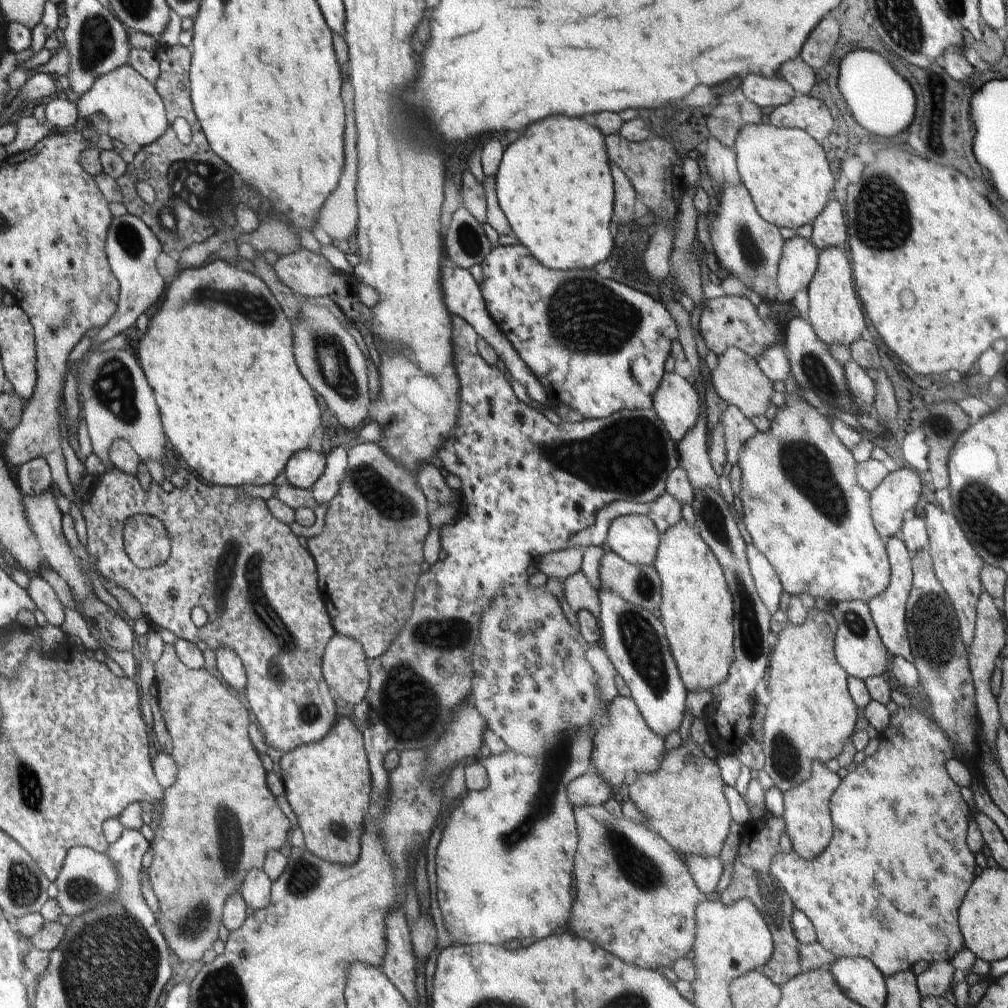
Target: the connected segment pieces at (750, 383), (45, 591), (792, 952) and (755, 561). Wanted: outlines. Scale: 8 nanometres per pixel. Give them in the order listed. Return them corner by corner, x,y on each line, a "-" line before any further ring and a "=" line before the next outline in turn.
727,348
719,358
717,366
711,372
711,386
717,392
719,398
723,398
729,406
737,406
743,416
757,418
763,416
767,410
767,404
771,402
771,380
759,370
757,360
745,354
739,348
=
29,576
27,594
33,600
33,604
37,606
37,610
41,614
45,614
49,626
59,628
63,624
63,604
57,600
57,596
55,596
53,588
49,586
49,582
45,582
39,576
=
765,814
759,820
745,822
741,828
743,828
741,842
739,842
739,848
737,848
737,854
733,860
733,868
731,868
737,872
731,872
731,882
719,894
719,900
725,906
733,906
739,900
751,900
753,906
759,910
759,914
767,922
767,928
773,938
773,954
771,954
769,962
759,970
773,984
777,984
781,988
785,982
789,982
791,978
801,974
801,964
799,964
799,954
797,954
799,940
793,936
793,928
791,928
791,914
795,912
795,906
769,870
773,856
779,852
779,836
785,832
785,822
783,822
783,818
=
749,544
747,546
747,560
749,560
749,570
755,582
755,590
761,598
761,602
765,604
765,608
773,614
775,610
779,610
779,596
783,590
775,570
771,568
771,564
765,560
763,554
759,554
759,550

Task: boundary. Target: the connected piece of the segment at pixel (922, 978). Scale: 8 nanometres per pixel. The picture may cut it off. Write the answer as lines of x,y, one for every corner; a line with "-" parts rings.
935,962
925,970
923,974
917,976
917,990
921,998
941,998
951,986
955,968
951,962

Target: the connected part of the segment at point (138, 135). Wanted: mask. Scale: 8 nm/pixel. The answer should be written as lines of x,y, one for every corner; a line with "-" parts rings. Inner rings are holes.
121,66
105,76
99,76
89,92
85,92
77,102
77,116
89,118
89,114
99,114
101,118
107,118
107,136
111,140
121,142
123,146
135,144
139,148
151,146
155,140
159,140
167,130
167,114
163,100
159,98
153,84
149,84
139,72
135,72
131,66

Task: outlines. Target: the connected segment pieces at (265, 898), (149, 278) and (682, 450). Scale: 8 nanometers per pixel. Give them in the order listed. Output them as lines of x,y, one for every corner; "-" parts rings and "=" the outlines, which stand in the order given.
249,870
239,886
241,898
245,900
247,908
253,912
265,908
271,900
271,884
269,878
263,874
263,870
=
125,214
125,216
111,220
111,224
107,228
107,238
105,238
105,256
107,256
111,274
119,282
119,302
117,302
117,310
111,316
111,320
105,326
101,326
97,336
91,338
91,348
97,348
105,340
109,340
109,338
121,334
123,330
127,330
129,326
133,326
137,316
147,312
147,308
153,302
157,302
157,298
163,294
165,280
155,268
155,258
161,252
163,250
161,250
159,240
137,216
=
703,404
699,406
699,416
695,426
675,444
677,448
677,464
687,474
693,490
713,488
713,492
719,492
717,474
713,472
713,466
709,462
709,452
705,446
705,428
707,428
707,414
703,410

